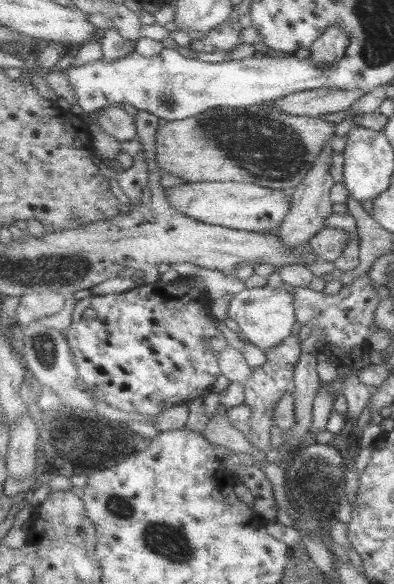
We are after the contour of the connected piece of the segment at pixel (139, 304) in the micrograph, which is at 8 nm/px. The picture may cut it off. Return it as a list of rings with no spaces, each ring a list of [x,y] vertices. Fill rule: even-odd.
[[[180,276],[173,281],[163,282],[159,280],[155,284],[146,282],[146,284],[141,285],[140,287],[136,287],[125,292],[109,294],[107,296],[95,296],[91,294],[89,297],[81,299],[75,304],[75,308],[71,314],[71,324],[69,328],[63,332],[63,336],[65,337],[65,340],[67,340],[69,350],[71,350],[71,353],[73,354],[73,360],[75,362],[75,366],[77,366],[80,380],[83,384],[85,384],[87,389],[90,390],[91,394],[93,394],[95,398],[105,402],[108,406],[113,406],[113,409],[123,411],[123,413],[135,412],[144,416],[154,417],[157,414],[161,414],[161,412],[165,411],[167,408],[189,402],[189,396],[193,396],[193,394],[199,394],[199,392],[209,393],[209,389],[213,386],[213,384],[215,384],[215,382],[217,382],[217,376],[223,374],[221,366],[219,365],[218,356],[219,352],[223,352],[223,350],[225,350],[225,348],[229,345],[227,345],[227,340],[225,340],[223,332],[217,328],[217,324],[214,324],[211,321],[215,317],[211,311],[212,304],[212,300],[207,296],[203,287],[200,286],[200,284],[198,284],[198,282],[196,282],[196,280],[192,277]],[[87,308],[91,308],[96,311],[96,319],[87,319],[83,316],[83,312],[85,312]],[[168,375],[172,375],[174,379],[169,380]],[[155,393],[162,393],[162,403],[156,404],[155,402],[151,402],[151,396],[153,396],[153,394],[155,395]]]

